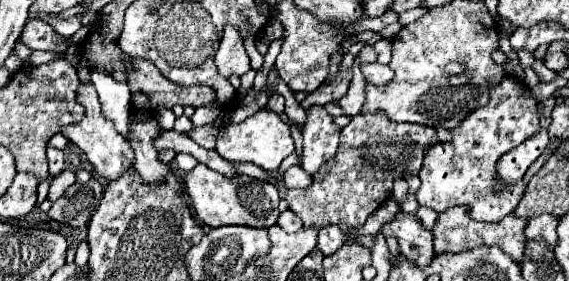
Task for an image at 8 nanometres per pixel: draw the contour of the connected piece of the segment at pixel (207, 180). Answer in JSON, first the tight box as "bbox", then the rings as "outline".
{"bbox":[185,165,281,229],"outline":[[[197,165],[193,171],[185,175],[185,185],[197,217],[211,229],[223,227],[223,225],[245,225],[255,229],[267,229],[277,223],[277,217],[279,217],[277,207],[281,199],[279,199],[277,187],[271,183],[263,183],[247,175],[225,179],[217,171],[205,165]]]}

